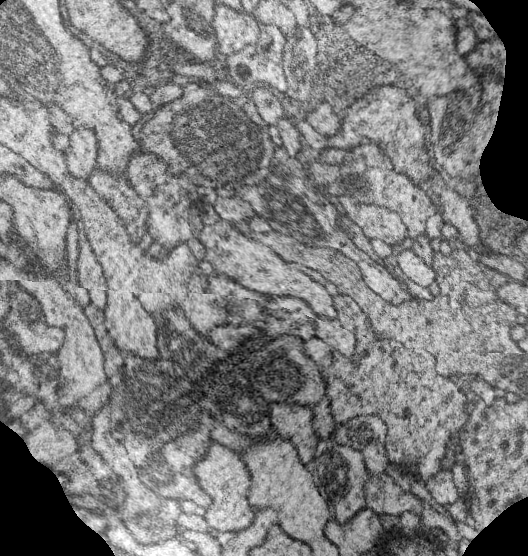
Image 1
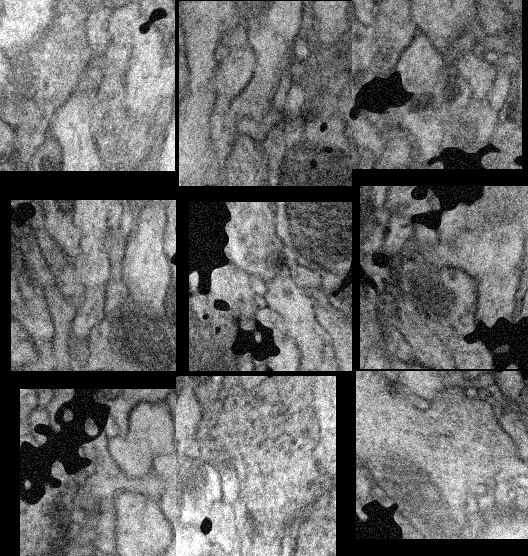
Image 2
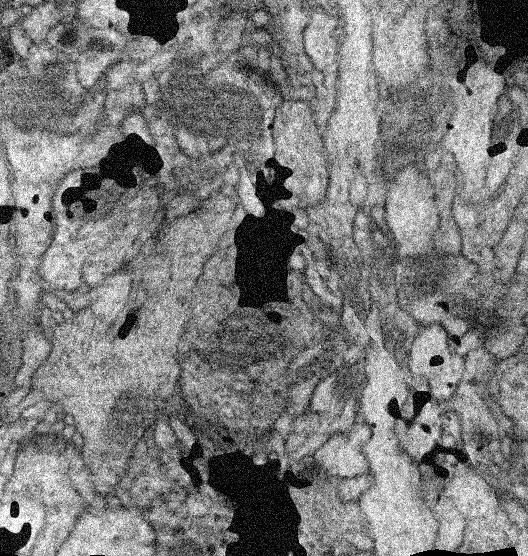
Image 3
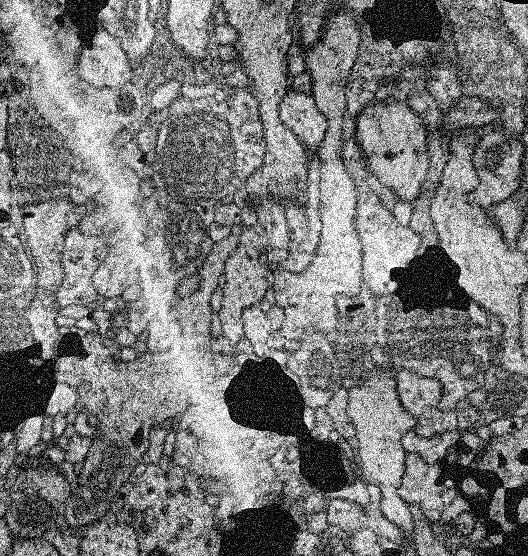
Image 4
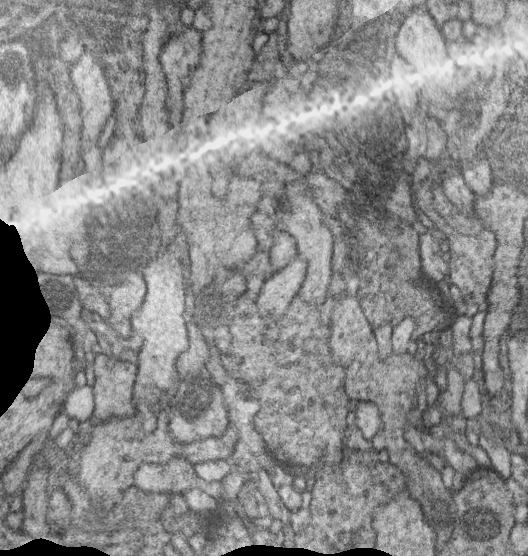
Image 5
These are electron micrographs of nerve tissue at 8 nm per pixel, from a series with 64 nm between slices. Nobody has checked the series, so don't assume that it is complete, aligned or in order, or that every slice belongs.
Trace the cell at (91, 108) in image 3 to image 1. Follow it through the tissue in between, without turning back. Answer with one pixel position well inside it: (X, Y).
(325, 120)

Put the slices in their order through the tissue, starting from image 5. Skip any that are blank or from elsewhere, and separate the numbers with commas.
5, 4, 1, 2, 3

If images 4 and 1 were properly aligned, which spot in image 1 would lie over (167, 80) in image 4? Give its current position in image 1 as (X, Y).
(194, 72)

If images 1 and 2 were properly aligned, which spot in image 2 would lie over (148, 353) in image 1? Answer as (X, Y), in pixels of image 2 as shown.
(155, 300)

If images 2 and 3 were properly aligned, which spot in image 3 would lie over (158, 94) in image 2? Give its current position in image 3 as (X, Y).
(394, 85)

